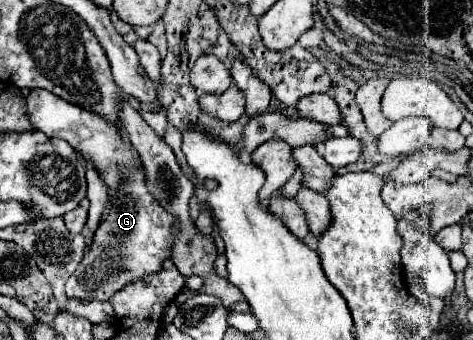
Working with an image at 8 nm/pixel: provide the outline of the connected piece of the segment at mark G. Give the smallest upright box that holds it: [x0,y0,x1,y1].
[27,89,177,301]

